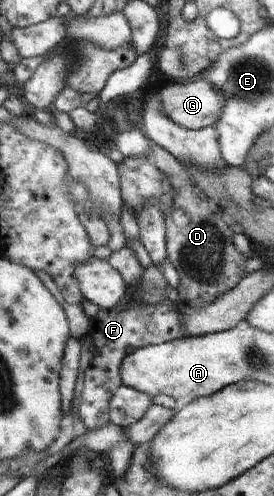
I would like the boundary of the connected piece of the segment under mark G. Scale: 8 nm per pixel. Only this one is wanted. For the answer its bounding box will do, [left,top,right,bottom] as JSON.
[160,77,228,130]

